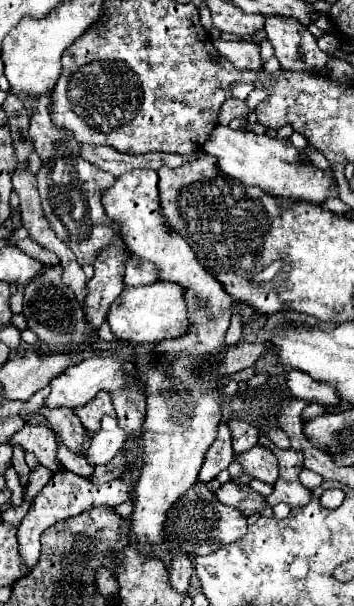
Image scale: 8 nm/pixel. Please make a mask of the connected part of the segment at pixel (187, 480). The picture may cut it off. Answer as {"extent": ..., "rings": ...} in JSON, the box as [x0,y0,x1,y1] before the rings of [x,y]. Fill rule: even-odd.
{"extent":[103,170,233,546],"rings":[[[133,170],[117,178],[117,182],[103,194],[103,206],[109,218],[121,224],[123,236],[127,236],[129,252],[137,254],[161,268],[163,282],[175,282],[187,288],[189,316],[193,318],[191,330],[173,340],[163,340],[153,348],[157,358],[145,378],[147,396],[147,418],[143,422],[143,468],[135,486],[137,504],[133,510],[133,532],[135,538],[149,546],[165,542],[163,524],[171,504],[197,482],[199,468],[203,464],[207,448],[217,436],[221,422],[221,376],[211,380],[199,380],[193,368],[199,368],[199,360],[207,356],[223,356],[225,332],[229,328],[229,308],[233,298],[223,286],[197,262],[187,242],[169,232],[159,212],[157,172],[155,170]]]}

